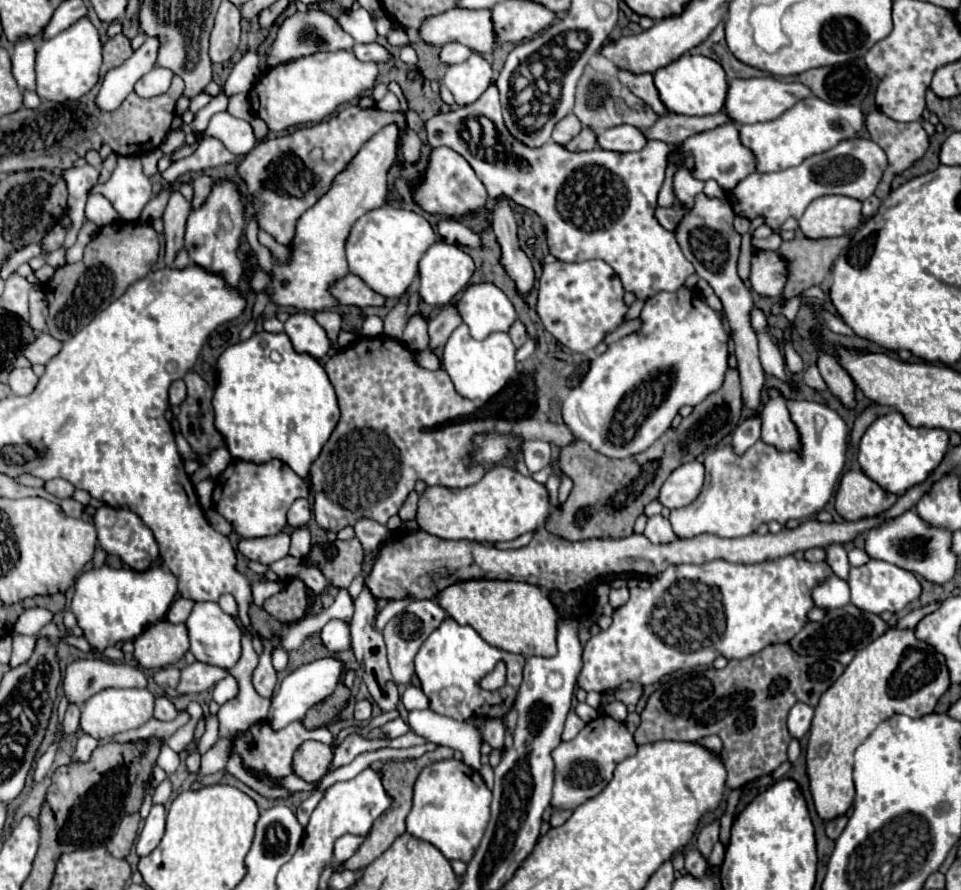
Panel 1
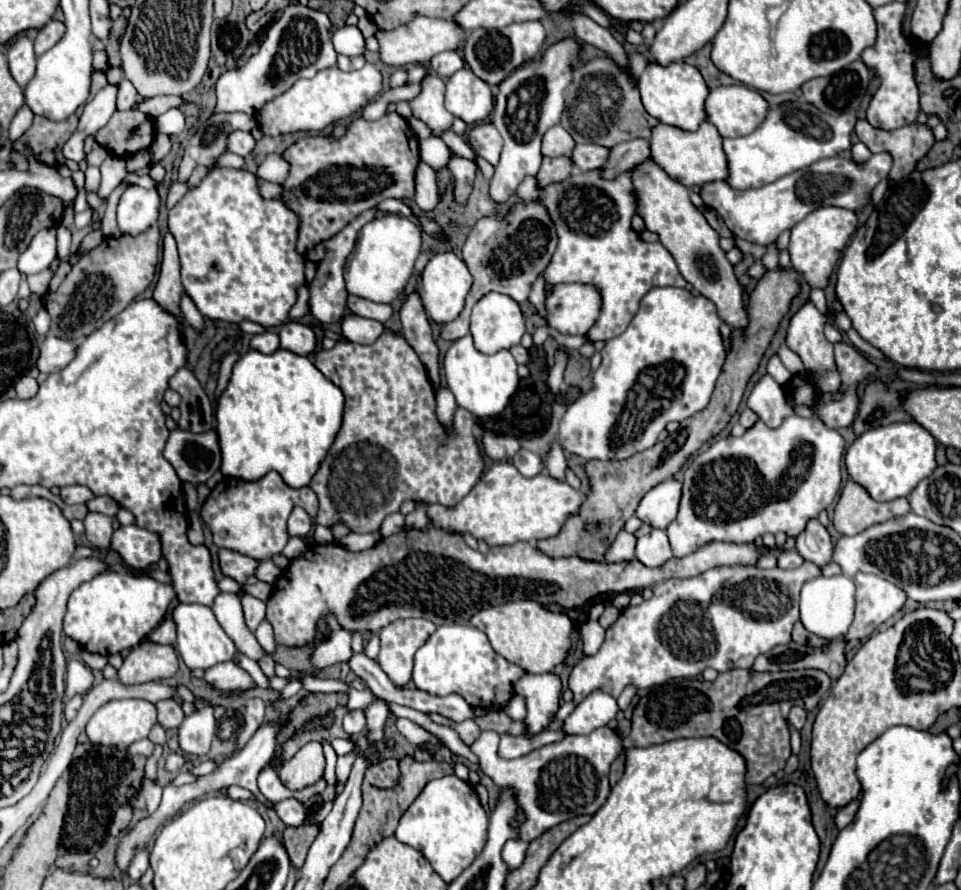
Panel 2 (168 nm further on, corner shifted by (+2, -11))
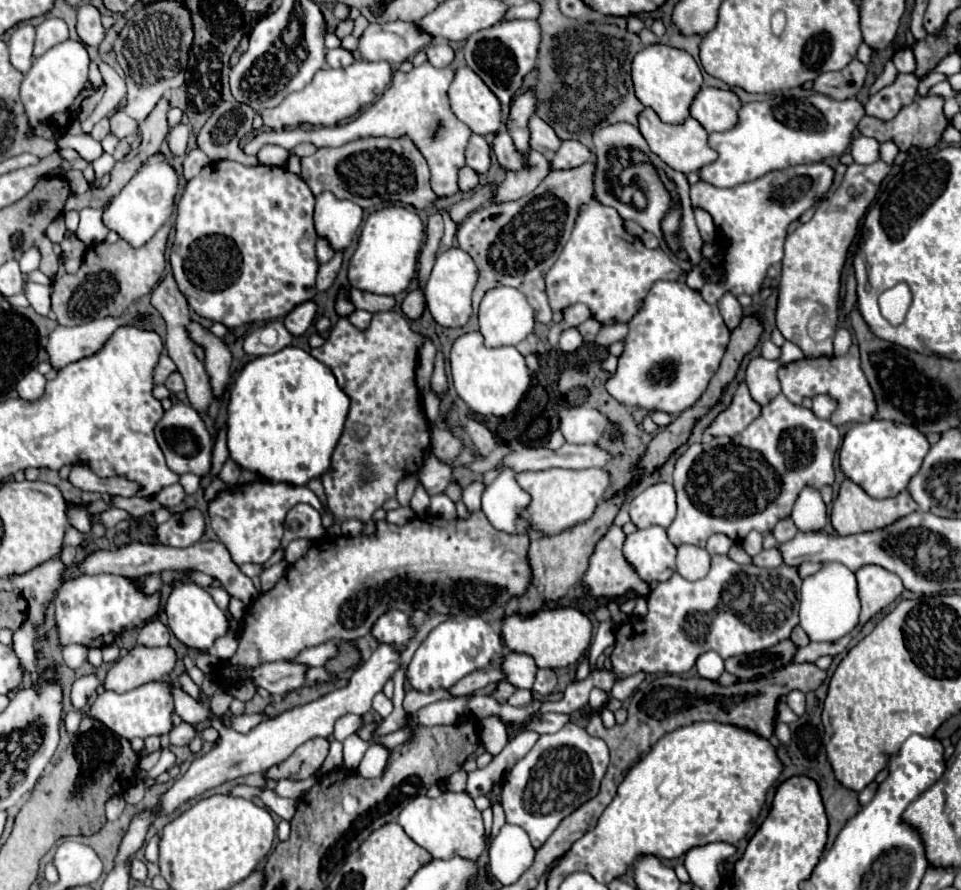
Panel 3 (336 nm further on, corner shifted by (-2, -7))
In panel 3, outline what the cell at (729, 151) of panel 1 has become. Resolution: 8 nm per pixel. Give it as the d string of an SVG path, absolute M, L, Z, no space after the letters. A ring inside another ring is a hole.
M647 107L643 115L639 115L639 131L645 137L645 141L649 141L649 147L653 153L657 153L663 161L667 161L671 167L675 167L685 175L691 171L701 171L707 165L707 161L711 163L717 159L717 151L713 151L708 145L709 133L703 129L699 121L691 117L683 125L669 125L669 123L663 123L659 115Z

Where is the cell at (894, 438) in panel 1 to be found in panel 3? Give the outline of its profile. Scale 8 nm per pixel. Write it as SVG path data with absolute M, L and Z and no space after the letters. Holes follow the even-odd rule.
M871 419L867 423L853 425L845 435L839 455L841 471L875 499L895 497L907 489L911 477L919 471L929 447L931 445L927 437L911 425Z

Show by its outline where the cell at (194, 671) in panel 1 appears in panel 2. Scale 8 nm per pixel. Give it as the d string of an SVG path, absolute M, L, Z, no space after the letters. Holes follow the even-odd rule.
M233 661L217 663L215 667L209 667L205 671L203 681L213 685L215 689L219 689L223 693L229 693L229 691L235 691L235 689L247 691L247 689L255 687L255 681L251 679L251 675Z

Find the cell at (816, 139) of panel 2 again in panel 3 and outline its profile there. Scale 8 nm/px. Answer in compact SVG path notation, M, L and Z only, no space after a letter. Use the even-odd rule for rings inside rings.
M819 93L803 99L775 95L765 101L745 103L739 111L739 123L735 129L709 135L709 143L719 153L719 159L703 167L699 175L715 187L735 187L755 181L775 169L817 163L833 155L843 155L863 115L863 105L857 99L839 103Z

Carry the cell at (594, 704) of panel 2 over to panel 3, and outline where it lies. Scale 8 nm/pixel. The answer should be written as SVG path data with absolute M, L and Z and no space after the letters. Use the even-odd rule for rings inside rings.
M593 689L593 691L591 691L591 697L589 697L589 703L587 703L587 709L581 713L581 717L601 713L603 709L607 709L609 699L611 699L609 693L605 693L605 691L601 691L601 689Z

